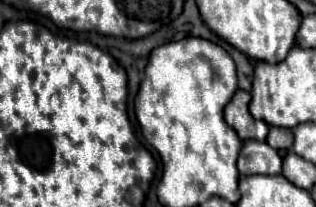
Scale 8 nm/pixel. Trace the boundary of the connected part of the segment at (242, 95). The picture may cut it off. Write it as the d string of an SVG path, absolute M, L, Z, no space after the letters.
M237 90L231 98L231 102L225 106L225 122L237 132L241 140L265 140L269 132L269 124L263 120L251 118L247 106L249 106L251 94L245 90Z

